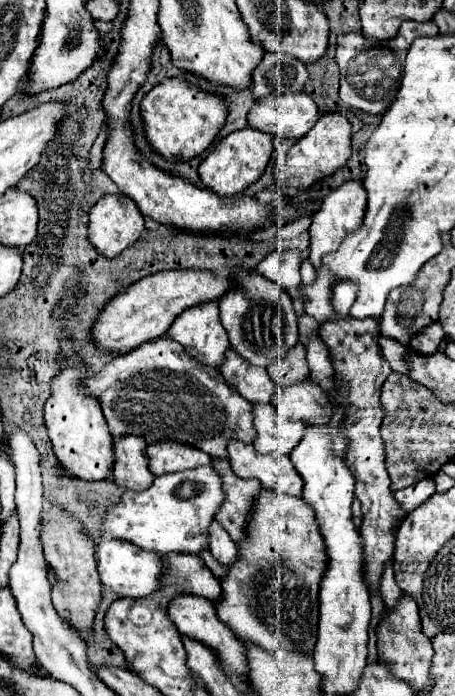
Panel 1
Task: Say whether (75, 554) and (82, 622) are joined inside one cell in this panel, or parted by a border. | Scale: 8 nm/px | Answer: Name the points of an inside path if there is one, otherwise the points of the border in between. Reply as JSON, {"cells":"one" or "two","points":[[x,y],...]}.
{"cells":"one","points":[[77,588]]}

